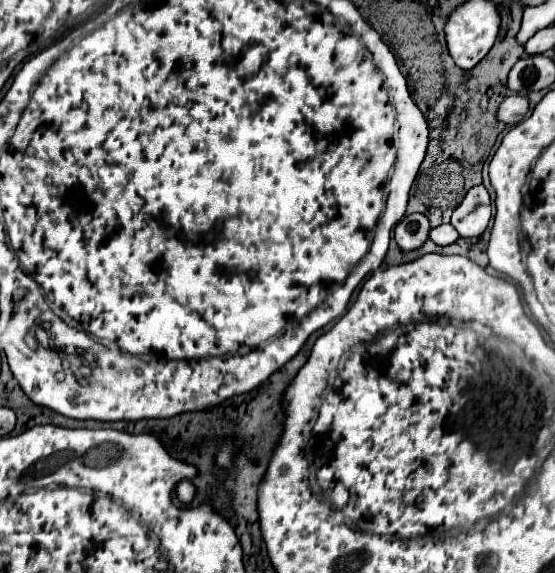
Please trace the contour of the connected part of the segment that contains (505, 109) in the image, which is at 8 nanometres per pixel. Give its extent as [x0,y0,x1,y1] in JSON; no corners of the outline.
[498,94,528,124]

